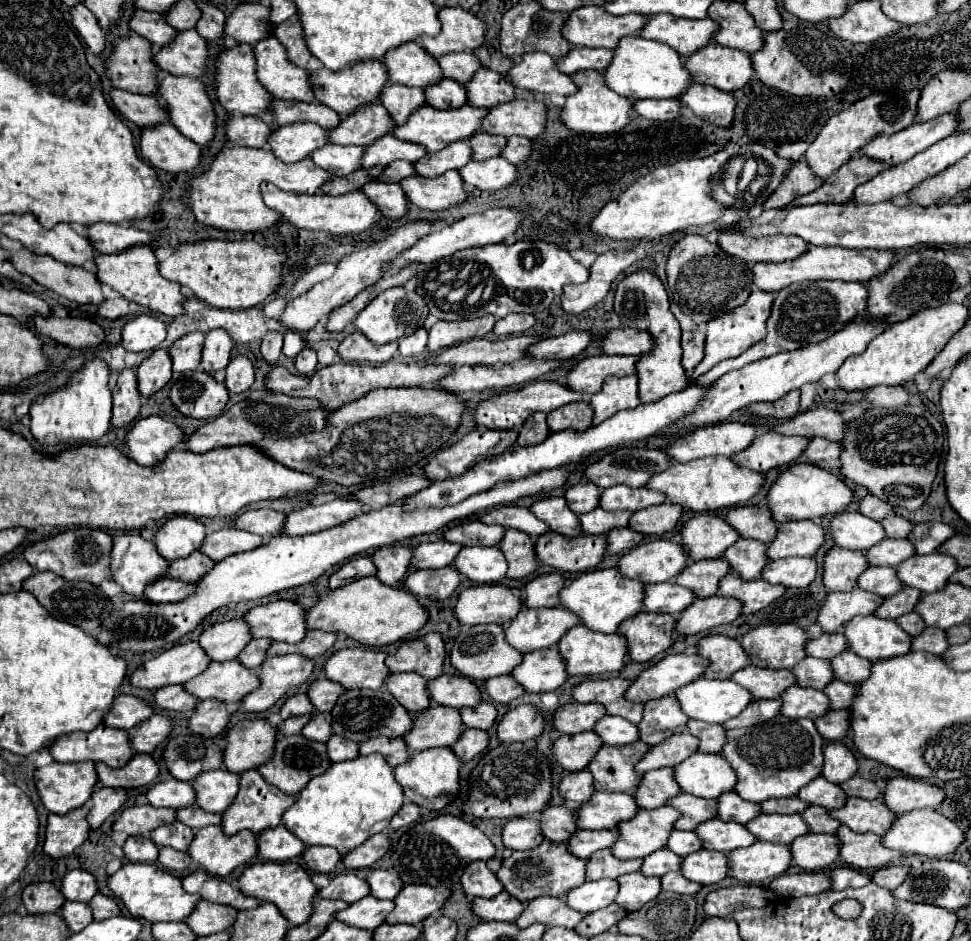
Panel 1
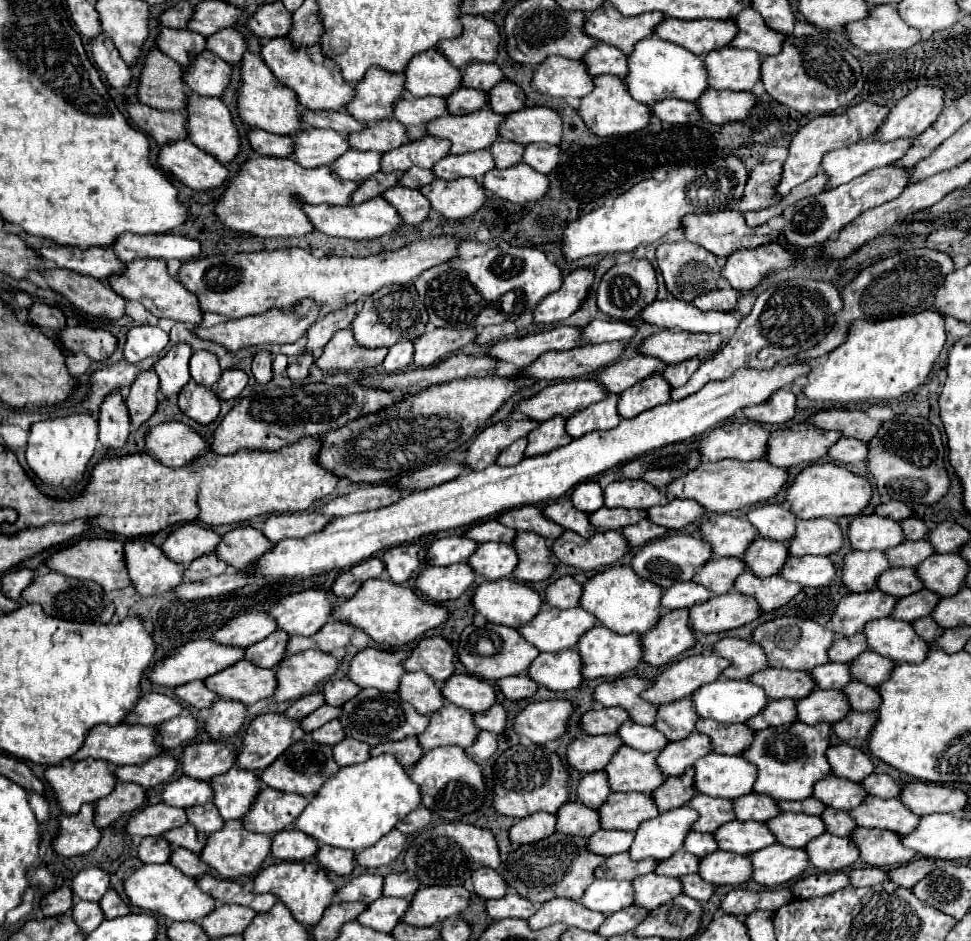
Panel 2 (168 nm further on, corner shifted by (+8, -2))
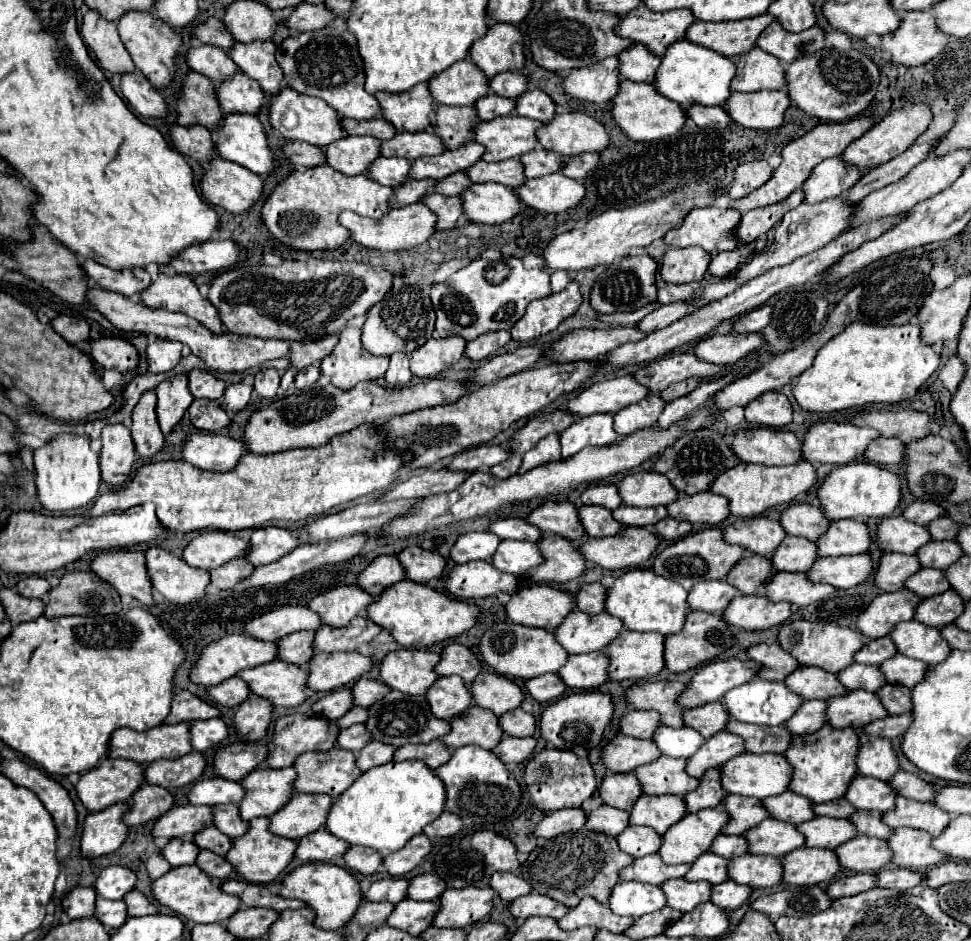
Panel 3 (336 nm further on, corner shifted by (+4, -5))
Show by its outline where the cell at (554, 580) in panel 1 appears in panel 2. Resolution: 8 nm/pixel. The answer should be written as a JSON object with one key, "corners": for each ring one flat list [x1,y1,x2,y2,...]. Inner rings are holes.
{"corners":[[565,575,565,577,559,577,557,581,553,581,545,589,543,601,549,607,569,609,569,607,577,607,579,593,581,593,581,583,575,583,575,579,571,575]]}

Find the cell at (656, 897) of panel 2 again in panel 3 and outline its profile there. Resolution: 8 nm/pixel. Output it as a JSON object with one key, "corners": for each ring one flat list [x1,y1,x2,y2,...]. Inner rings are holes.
{"corners":[[683,878,679,880,667,880,667,884,661,884,661,888,667,892,669,906,681,912,689,912,691,908,697,908,701,902,711,900,711,888,709,882,687,882]]}

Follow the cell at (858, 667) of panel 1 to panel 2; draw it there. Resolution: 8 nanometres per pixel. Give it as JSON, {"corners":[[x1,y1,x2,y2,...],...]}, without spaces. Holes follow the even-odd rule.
{"corners":[[873,651,861,653,855,661,847,663,847,665,849,665,849,673,855,681,861,681,871,687,877,687,879,681,883,681,887,677,887,673,891,673,891,669,895,667,895,663,891,663,891,659,885,659]]}

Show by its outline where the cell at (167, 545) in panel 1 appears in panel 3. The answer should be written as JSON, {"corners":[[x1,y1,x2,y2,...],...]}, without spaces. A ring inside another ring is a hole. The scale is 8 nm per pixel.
{"corners":[[207,532,193,538,187,544,181,558,193,568,213,570,227,564,233,558,243,556,247,552,247,546,249,544,239,536,223,532]]}

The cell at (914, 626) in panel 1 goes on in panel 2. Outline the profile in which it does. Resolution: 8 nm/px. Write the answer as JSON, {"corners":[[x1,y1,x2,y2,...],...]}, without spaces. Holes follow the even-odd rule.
{"corners":[[921,617,921,619,913,621,911,625,913,625,915,633,917,633,923,641,929,641,929,643,931,643,935,637,939,637,939,633,943,631,939,625,935,625,935,621,933,621,931,617]]}

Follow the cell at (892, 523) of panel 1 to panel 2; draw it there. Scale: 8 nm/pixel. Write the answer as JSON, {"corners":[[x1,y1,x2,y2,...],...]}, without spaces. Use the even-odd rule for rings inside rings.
{"corners":[[907,517,907,519,903,519,901,521,901,529,903,529,903,537,907,539,907,541,915,541,915,539,925,539,925,535,927,535,927,525,921,521,921,519,917,519,917,517]]}

